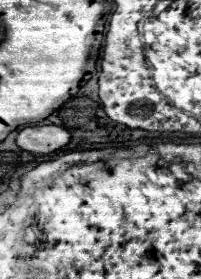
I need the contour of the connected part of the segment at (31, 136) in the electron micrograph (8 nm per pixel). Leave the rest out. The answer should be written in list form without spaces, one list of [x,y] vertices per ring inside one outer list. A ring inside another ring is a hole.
[[[34,123],[18,129],[16,145],[24,151],[38,153],[38,155],[50,155],[58,149],[64,149],[70,141],[70,133],[60,125],[44,125]]]

